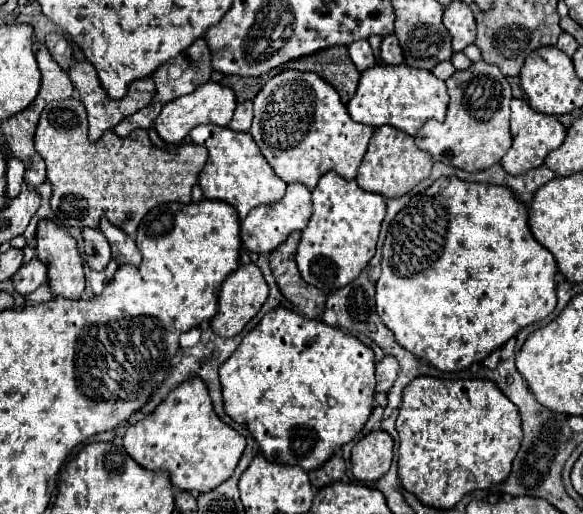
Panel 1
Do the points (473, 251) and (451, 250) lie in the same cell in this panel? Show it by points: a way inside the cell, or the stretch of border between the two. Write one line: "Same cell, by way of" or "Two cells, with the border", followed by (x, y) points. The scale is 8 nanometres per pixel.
Same cell, by way of (462, 251)

